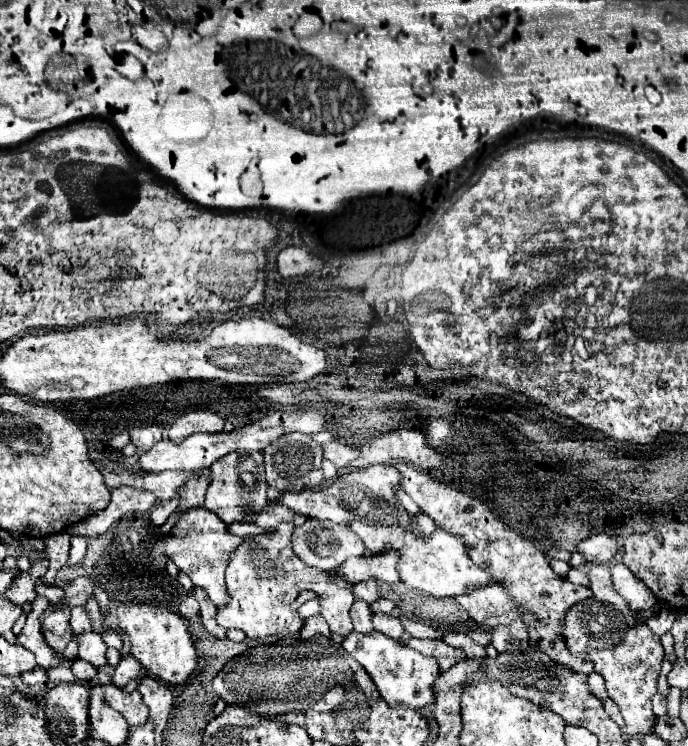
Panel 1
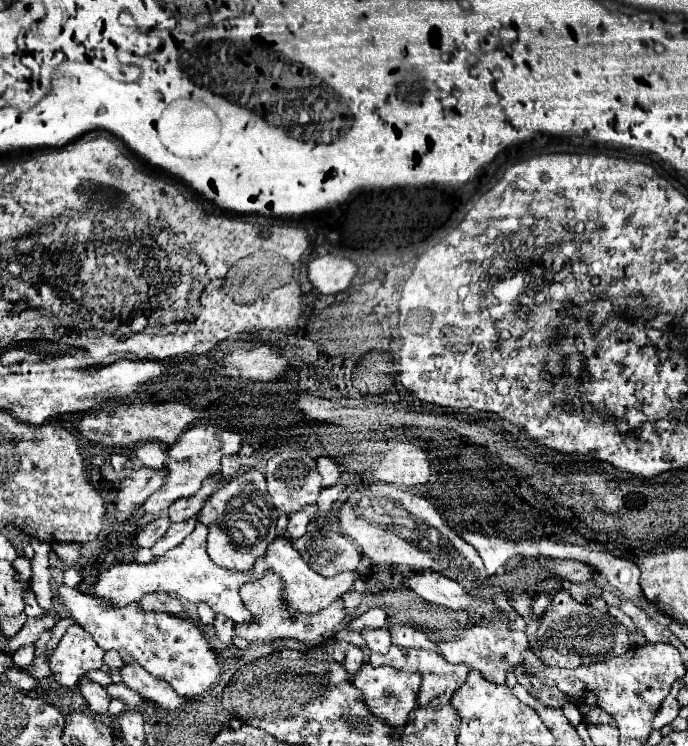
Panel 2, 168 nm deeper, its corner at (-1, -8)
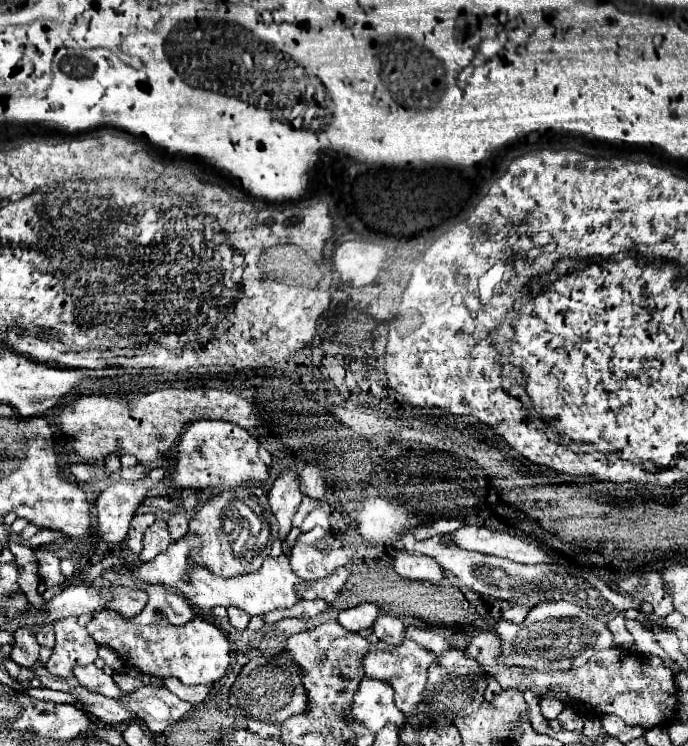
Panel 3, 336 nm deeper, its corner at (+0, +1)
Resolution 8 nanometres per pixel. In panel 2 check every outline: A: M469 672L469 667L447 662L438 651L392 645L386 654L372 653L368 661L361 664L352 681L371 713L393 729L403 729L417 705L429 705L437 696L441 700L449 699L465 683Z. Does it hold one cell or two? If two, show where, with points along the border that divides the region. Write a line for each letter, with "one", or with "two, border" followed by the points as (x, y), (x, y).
A: two, border (367, 661), (375, 666), (387, 664), (399, 670), (417, 672), (421, 676), (418, 704)

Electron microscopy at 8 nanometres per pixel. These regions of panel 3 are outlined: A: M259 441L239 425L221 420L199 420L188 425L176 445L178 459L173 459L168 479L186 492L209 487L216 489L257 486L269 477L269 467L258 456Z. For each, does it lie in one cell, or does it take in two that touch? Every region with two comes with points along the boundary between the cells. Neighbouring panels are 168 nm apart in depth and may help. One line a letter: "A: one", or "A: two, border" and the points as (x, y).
A: one

